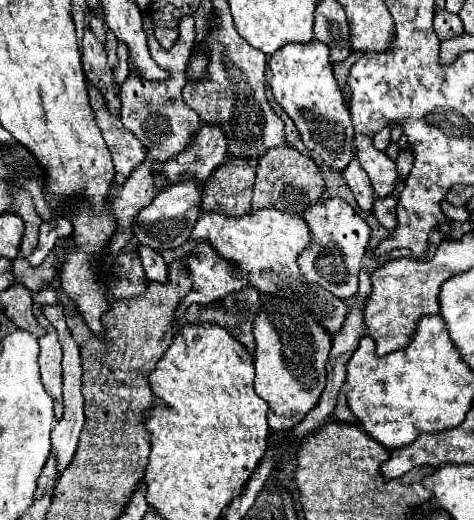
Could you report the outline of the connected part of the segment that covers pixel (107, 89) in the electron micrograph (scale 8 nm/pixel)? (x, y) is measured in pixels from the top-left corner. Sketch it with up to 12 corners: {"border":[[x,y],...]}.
{"border":[[85,27],[83,71],[117,115],[119,85],[107,63],[105,45]]}

